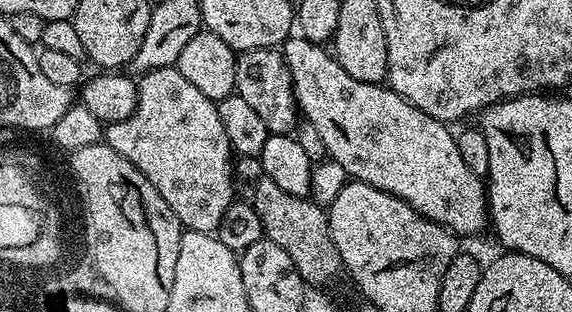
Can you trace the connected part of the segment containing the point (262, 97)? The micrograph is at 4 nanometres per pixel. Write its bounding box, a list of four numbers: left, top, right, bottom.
[234,48,300,134]

